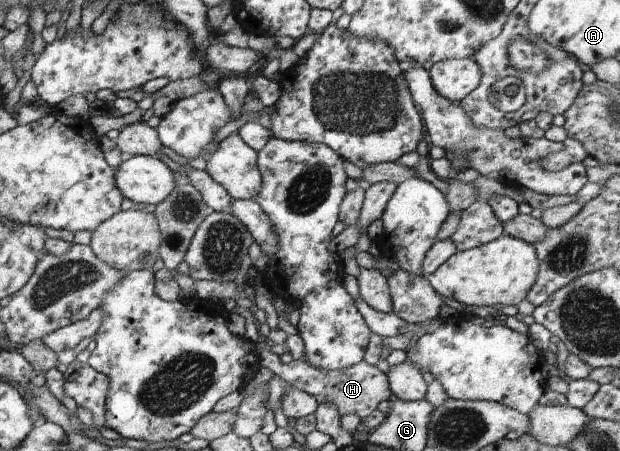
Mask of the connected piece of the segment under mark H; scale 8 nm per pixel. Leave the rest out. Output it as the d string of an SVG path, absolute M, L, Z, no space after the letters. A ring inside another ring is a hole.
M259 349L259 356L260 365L268 367L273 374L279 375L293 387L312 394L318 404L326 403L329 400L331 404L335 405L341 416L354 413L363 420L377 409L379 403L388 400L392 395L386 373L364 360L346 369L323 370L309 364L304 359L292 360L290 363L284 364L279 355L267 350Z

